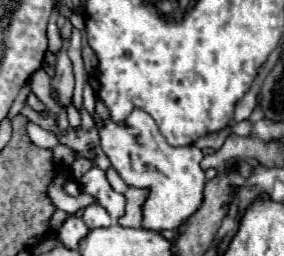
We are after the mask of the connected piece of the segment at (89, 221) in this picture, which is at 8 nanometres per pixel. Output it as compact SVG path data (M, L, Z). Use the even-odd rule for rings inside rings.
M91 204L85 208L83 212L83 220L85 224L93 230L93 228L107 228L113 224L113 220L109 218L107 210L101 206L101 204Z

